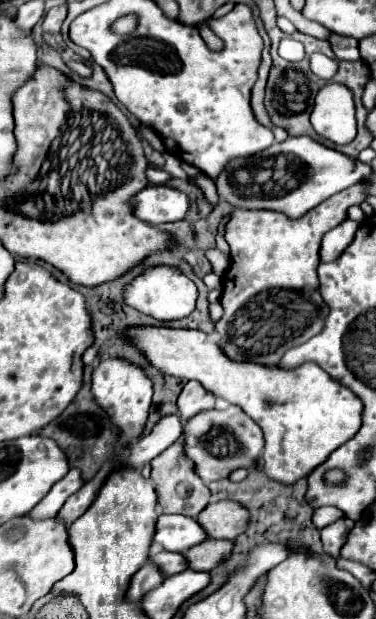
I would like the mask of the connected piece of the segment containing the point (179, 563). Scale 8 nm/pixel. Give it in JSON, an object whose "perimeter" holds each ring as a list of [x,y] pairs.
{"perimeter":[[[173,552],[153,554],[153,556],[149,556],[149,562],[155,564],[165,576],[173,576],[173,574],[183,572],[187,568],[185,560],[183,560],[183,554],[173,554]]]}

